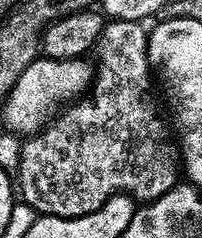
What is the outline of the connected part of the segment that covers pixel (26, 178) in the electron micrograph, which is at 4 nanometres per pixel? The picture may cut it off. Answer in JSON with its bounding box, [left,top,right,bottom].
[16,21,180,219]

